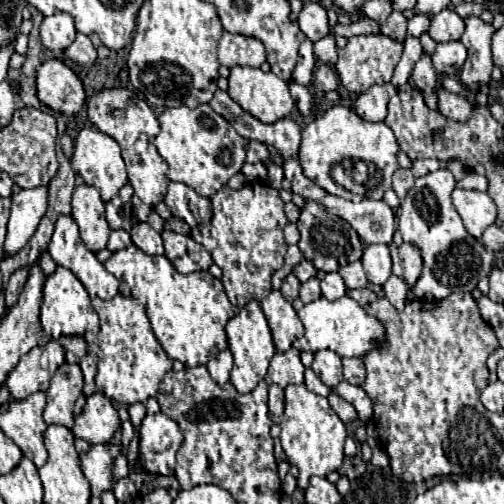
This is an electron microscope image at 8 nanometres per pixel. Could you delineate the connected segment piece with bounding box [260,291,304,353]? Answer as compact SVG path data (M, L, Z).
M272 291L268 297L260 301L260 305L272 329L276 351L288 351L292 343L304 335L304 325L298 319L292 303L288 303L280 291Z

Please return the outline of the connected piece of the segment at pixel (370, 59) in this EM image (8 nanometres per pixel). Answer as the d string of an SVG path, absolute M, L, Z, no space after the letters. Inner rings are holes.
M378 33L378 35L358 35L350 37L348 45L338 51L338 63L336 63L336 73L340 77L340 83L350 91L350 93L364 93L376 83L388 83L392 79L394 67L398 65L402 57L402 43Z

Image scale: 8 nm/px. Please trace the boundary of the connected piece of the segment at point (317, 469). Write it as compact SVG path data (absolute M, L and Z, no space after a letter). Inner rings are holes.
M288 385L286 389L286 409L280 421L280 443L284 453L292 465L300 469L298 475L298 489L308 487L308 479L312 475L326 477L328 473L336 471L344 459L344 439L348 437L344 423L332 411L326 397L320 397L306 389L306 385Z

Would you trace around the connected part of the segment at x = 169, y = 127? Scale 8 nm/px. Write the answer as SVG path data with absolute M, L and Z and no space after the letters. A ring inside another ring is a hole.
M180 105L174 109L166 109L160 117L160 133L154 141L158 153L168 163L168 179L180 181L202 197L216 195L232 175L240 173L244 159L246 159L246 147L248 139L240 137L236 129L218 115L210 105L198 105L194 109Z

